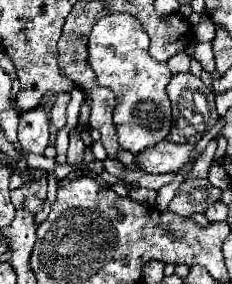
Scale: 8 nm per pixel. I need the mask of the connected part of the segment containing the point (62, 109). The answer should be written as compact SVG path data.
M58 94L50 108L50 122L60 130L66 124L66 106L70 102L70 94Z

